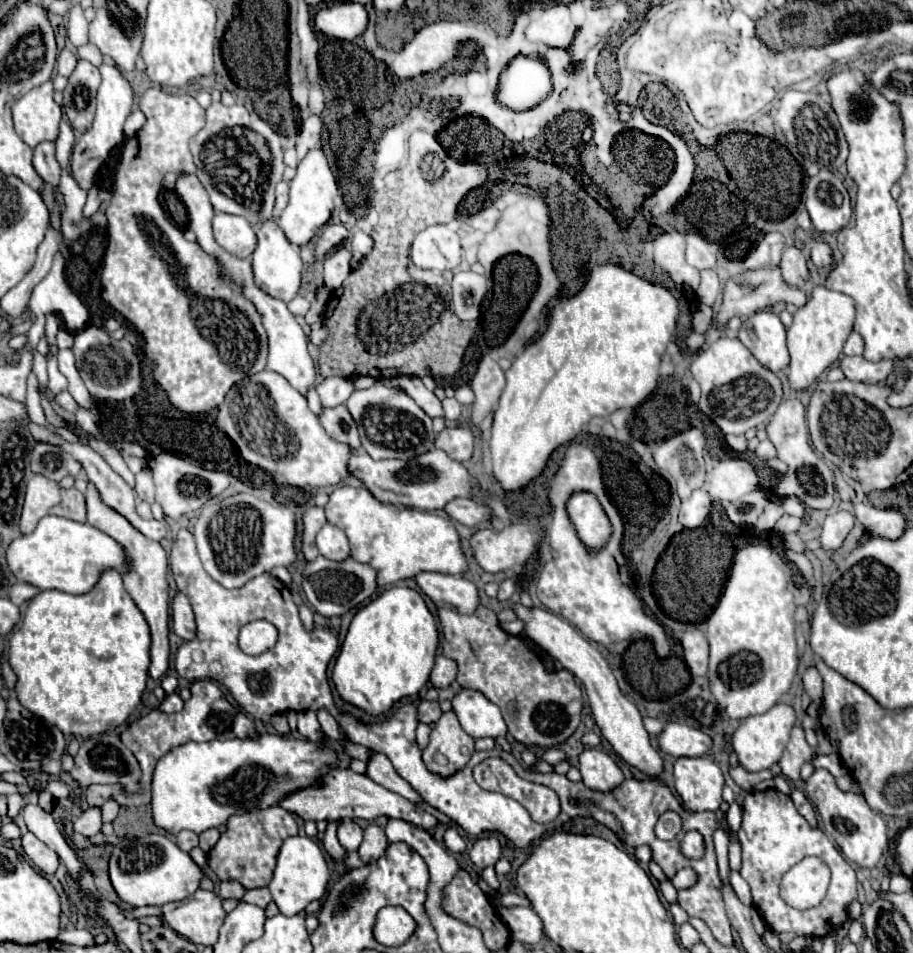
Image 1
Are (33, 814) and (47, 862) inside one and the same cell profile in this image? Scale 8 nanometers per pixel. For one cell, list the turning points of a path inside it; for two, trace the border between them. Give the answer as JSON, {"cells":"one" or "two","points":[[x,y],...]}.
{"cells":"two","points":[[29,831],[53,849],[59,856],[60,861]]}

